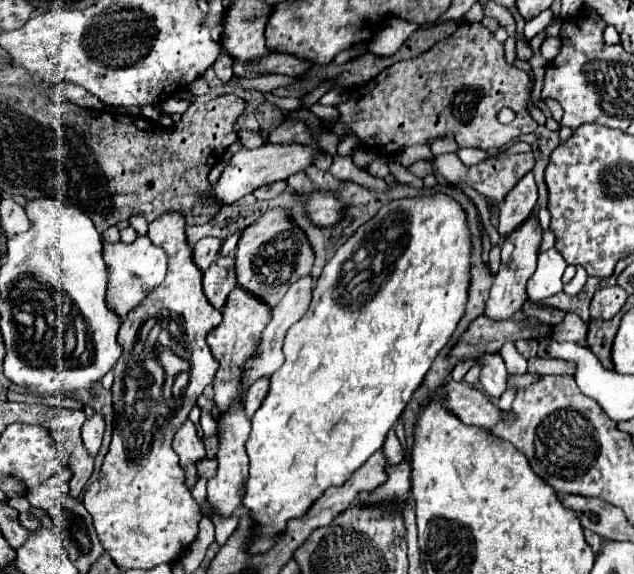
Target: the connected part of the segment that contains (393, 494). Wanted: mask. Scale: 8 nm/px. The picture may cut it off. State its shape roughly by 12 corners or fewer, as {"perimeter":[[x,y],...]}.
{"perimeter":[[405,460],[387,470],[383,488],[359,496],[371,506],[395,500],[399,506],[409,496],[411,470]]}

